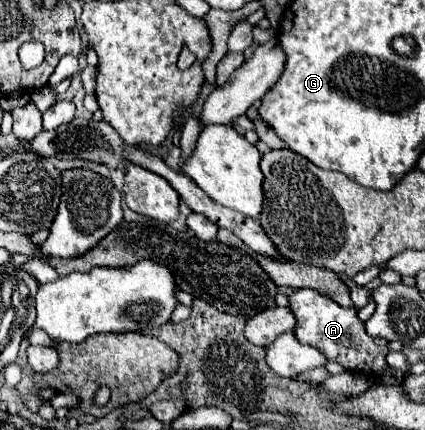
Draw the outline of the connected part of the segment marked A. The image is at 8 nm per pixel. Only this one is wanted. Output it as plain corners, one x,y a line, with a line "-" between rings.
299,289
291,293
289,301
291,301
291,311
297,319
293,333
301,343
317,347
329,361
337,361
347,371
381,375
387,369
387,363
385,363
385,355
389,353
387,341
381,339
379,343
379,339
373,339
367,335
367,331
363,329
363,323
357,319
357,309
343,309
329,297
311,289

